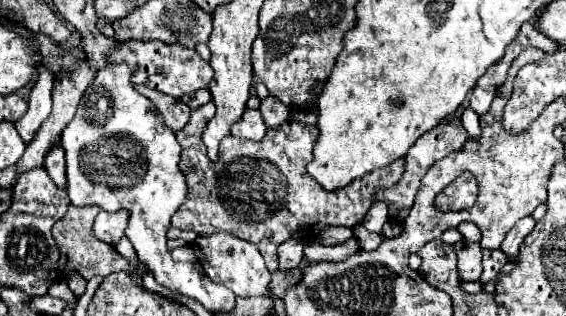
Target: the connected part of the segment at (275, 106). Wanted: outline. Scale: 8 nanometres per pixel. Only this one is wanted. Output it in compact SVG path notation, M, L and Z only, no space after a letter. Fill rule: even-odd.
M276 97L262 99L260 113L262 113L262 119L268 127L278 127L290 119L290 109L286 105L282 105L282 101L278 101Z

